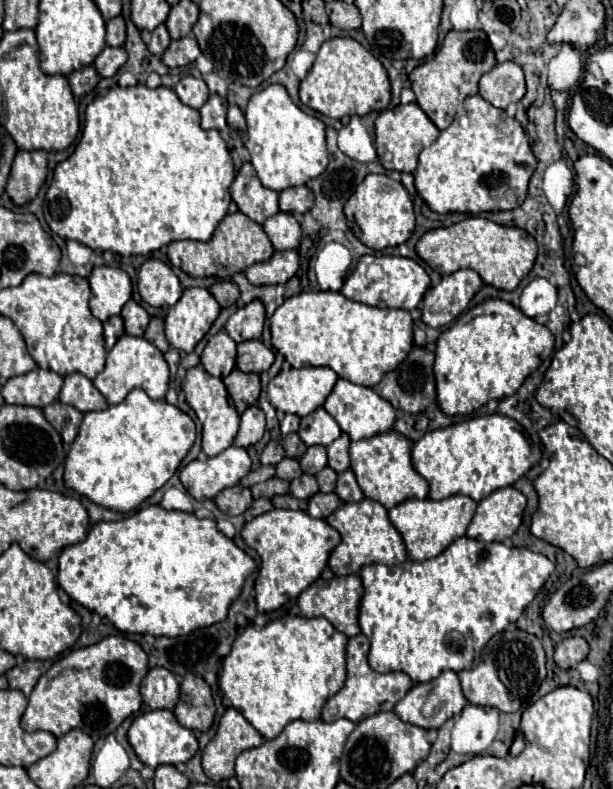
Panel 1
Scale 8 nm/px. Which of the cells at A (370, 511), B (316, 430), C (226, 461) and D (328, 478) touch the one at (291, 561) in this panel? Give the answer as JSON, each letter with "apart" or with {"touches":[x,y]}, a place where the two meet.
{"A":{"touches":[338,542]},"B":"apart","C":"apart","D":"apart"}

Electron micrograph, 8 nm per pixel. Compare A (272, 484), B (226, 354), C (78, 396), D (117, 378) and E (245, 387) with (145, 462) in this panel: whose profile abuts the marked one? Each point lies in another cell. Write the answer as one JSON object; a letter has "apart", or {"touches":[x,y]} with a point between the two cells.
{"A":"apart","B":"apart","C":{"touches":[97,410]},"D":{"touches":[142,389]},"E":"apart"}

